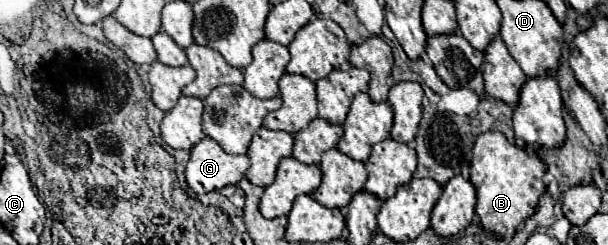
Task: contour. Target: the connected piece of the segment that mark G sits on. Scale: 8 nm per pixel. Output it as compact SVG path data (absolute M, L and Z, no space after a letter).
M204 138L190 150L184 176L188 186L200 196L228 184L238 184L244 178L244 170L248 170L246 154L230 156L218 142Z

